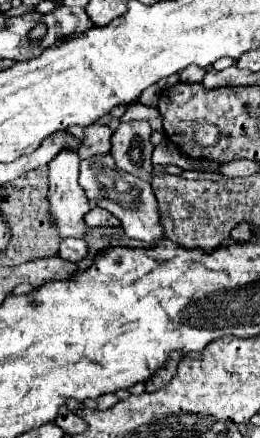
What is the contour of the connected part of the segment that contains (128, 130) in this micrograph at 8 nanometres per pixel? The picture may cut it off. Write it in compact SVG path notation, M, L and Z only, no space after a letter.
M127 121L119 123L115 129L111 143L111 157L115 159L117 167L139 175L141 179L151 179L151 153L153 145L149 143L151 127L147 121Z

